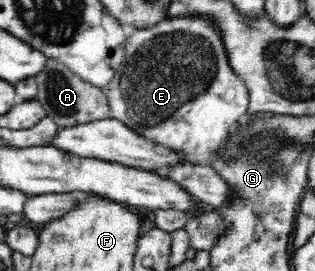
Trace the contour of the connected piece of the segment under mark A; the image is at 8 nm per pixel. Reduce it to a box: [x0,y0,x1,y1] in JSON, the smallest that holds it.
[34,57,111,127]

